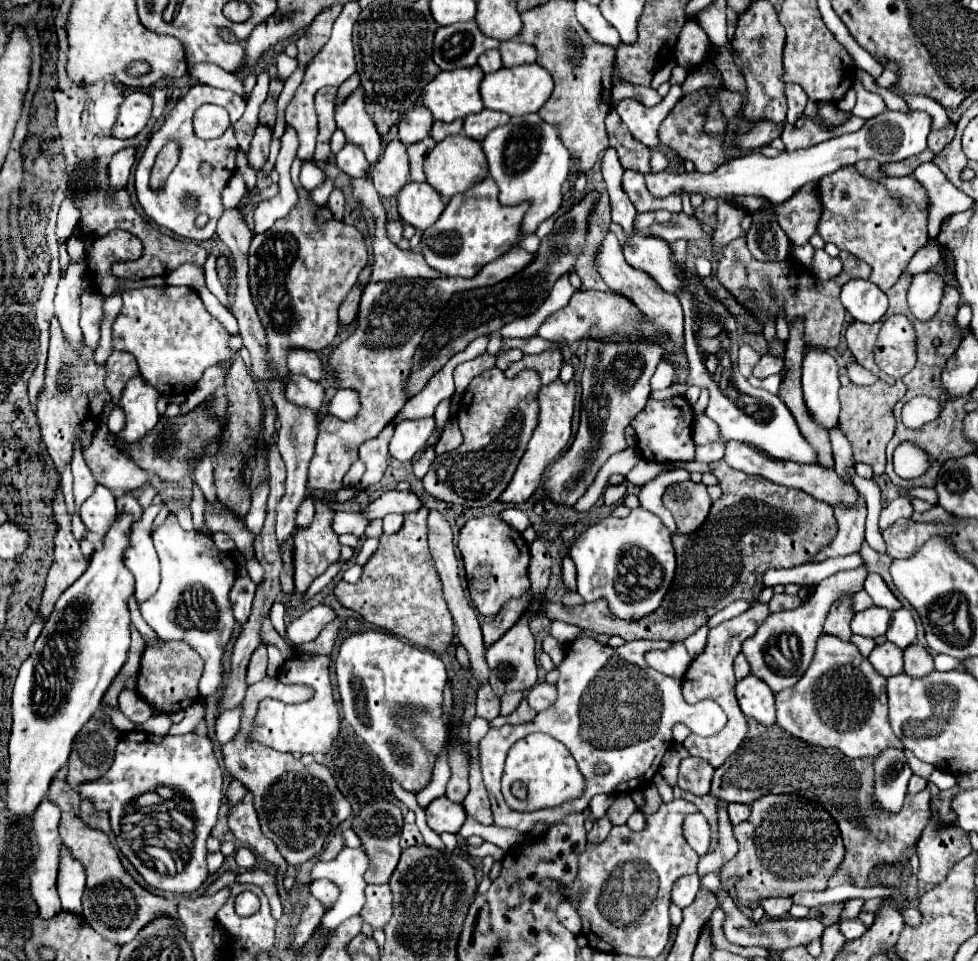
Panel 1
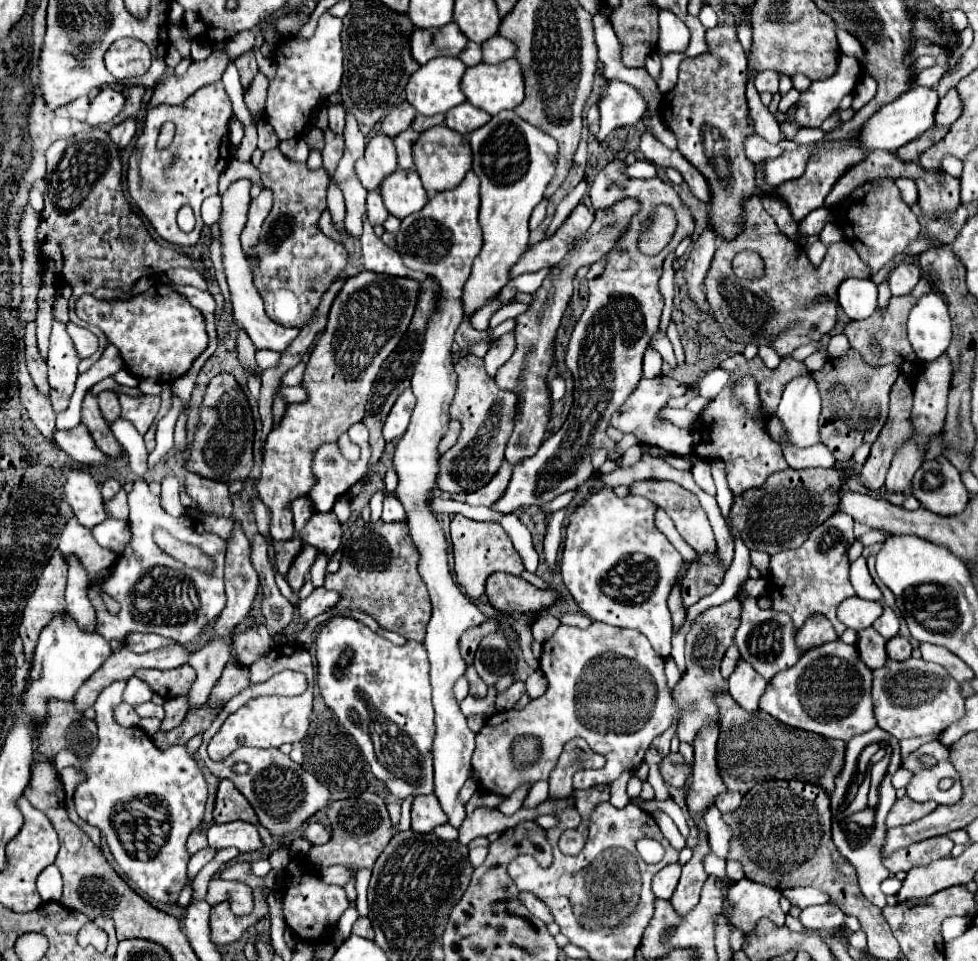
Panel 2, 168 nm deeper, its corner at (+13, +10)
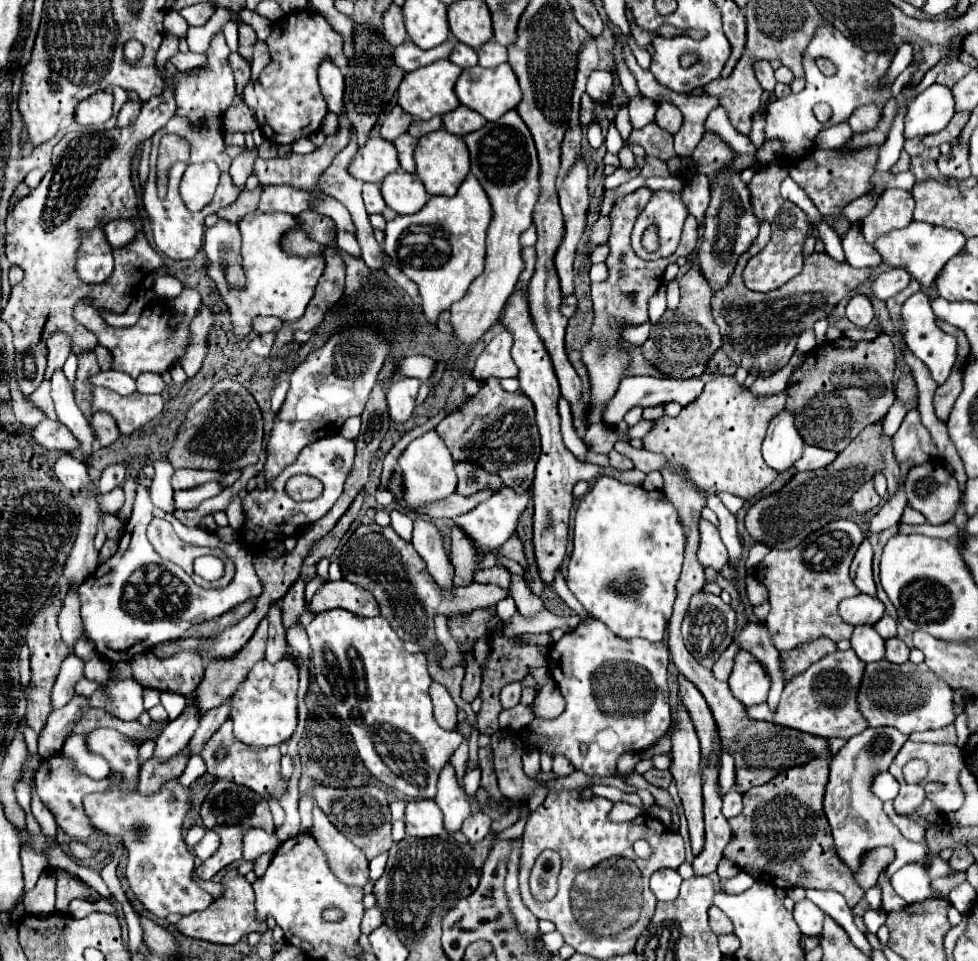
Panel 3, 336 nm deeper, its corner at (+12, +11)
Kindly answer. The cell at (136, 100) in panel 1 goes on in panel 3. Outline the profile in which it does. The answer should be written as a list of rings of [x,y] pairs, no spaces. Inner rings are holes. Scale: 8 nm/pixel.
[[[97,92],[97,94],[93,94],[87,100],[77,104],[75,120],[81,126],[103,124],[111,118],[111,114],[113,114],[113,94]]]

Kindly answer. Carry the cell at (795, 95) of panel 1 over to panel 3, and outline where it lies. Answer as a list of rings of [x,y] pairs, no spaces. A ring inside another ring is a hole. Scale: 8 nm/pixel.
[[[757,62],[755,64],[755,74],[757,74],[757,80],[761,84],[763,90],[773,90],[775,88],[775,72],[771,68],[769,62]]]

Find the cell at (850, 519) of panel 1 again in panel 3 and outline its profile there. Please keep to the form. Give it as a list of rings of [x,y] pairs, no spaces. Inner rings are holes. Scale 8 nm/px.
[[[835,520],[809,534],[793,550],[771,550],[757,566],[755,576],[769,590],[771,610],[767,616],[767,626],[775,646],[781,652],[821,636],[835,642],[851,638],[853,626],[843,622],[837,612],[837,604],[843,598],[859,594],[849,578],[849,564],[861,542],[863,532],[853,520]]]

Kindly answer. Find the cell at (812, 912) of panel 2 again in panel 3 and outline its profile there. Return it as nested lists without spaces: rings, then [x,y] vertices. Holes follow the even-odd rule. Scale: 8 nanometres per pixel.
[[[801,900],[795,904],[795,910],[793,910],[793,916],[795,916],[795,922],[799,924],[801,932],[807,934],[807,936],[813,936],[813,934],[819,934],[823,930],[823,922],[825,922],[825,912],[809,902],[809,900]]]

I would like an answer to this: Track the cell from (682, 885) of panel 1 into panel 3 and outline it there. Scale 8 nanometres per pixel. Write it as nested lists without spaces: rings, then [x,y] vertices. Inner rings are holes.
[[[663,868],[663,870],[657,870],[653,876],[651,876],[651,890],[655,894],[657,900],[675,900],[677,894],[679,894],[679,886],[681,886],[683,878],[679,876],[677,870],[673,868]]]

